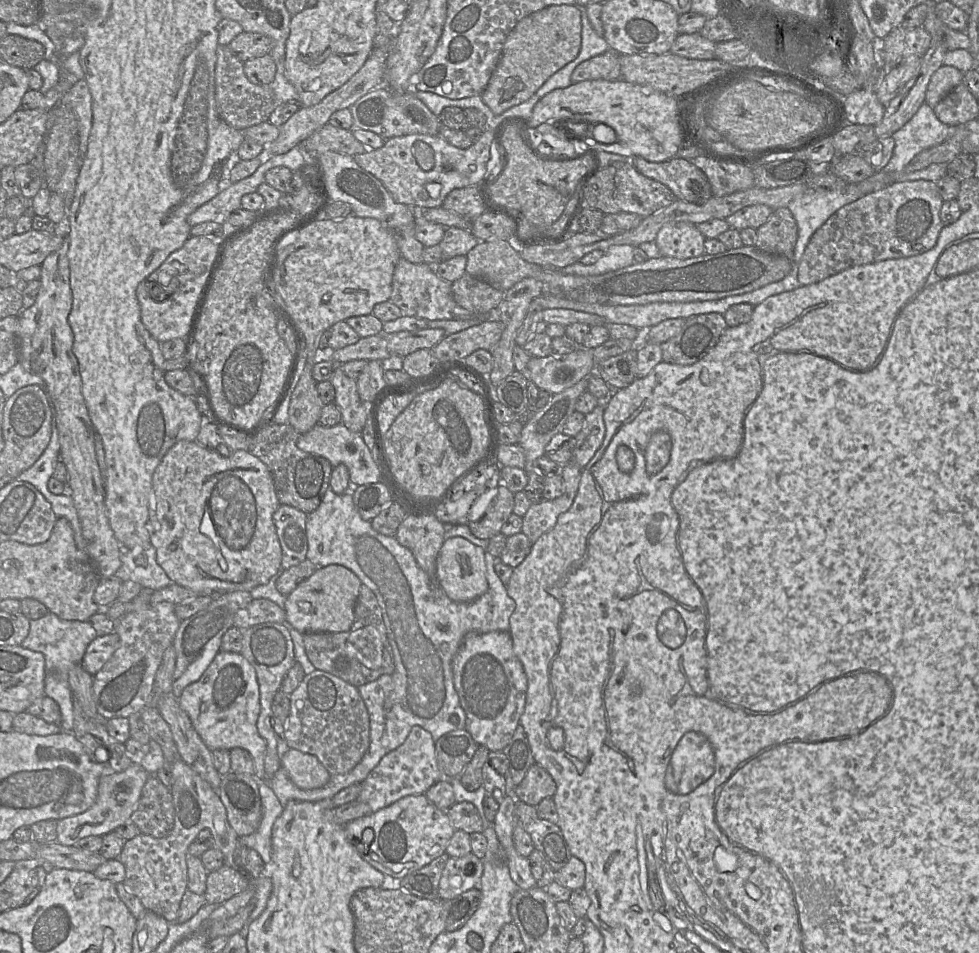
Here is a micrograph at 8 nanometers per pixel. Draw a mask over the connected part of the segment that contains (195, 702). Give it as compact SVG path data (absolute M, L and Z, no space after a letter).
M220 650L200 679L188 685L181 696L178 697L178 700L202 741L211 751L220 749L230 751L233 748L247 750L254 760L254 777L258 780L266 780L264 769L266 743L257 729L261 709L259 684L254 667L241 653Z

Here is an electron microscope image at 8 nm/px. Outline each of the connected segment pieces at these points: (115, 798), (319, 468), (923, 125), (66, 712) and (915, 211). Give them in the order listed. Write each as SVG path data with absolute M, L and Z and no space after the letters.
M137 762L126 770L102 776L98 784L98 795L94 804L85 812L63 818L57 823L57 842L65 846L74 846L88 836L104 836L127 821L136 808L141 791L150 774Z
M274 422L249 439L247 451L259 458L270 470L279 503L310 514L319 507L330 487L333 467L327 459L300 450L297 441L301 435L289 423Z
M924 102L916 114L892 135L895 141L893 155L881 171L904 172L917 154L944 142L953 129L954 127L941 122L933 108Z
M52 612L45 616L30 620L29 633L21 643L21 647L43 654L45 659L45 695L52 698L60 708L62 731L73 733L72 691L69 686L69 670L81 665L87 646L98 636L89 621L64 620Z
M920 179L895 182L846 204L815 231L807 244L798 267L801 287L819 283L853 267L911 257L932 249L943 228L940 219L943 202L936 182Z

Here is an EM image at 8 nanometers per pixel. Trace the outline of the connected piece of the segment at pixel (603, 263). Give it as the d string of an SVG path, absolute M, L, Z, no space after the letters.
M613 245L604 252L597 262L585 265L579 261L562 268L561 271L580 276L595 276L615 271L634 263L633 249L634 247L631 245Z

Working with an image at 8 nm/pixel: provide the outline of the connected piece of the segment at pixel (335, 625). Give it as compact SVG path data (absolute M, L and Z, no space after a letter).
M342 565L318 567L286 596L286 622L302 634L347 631L354 621L354 607L361 585L358 576Z

